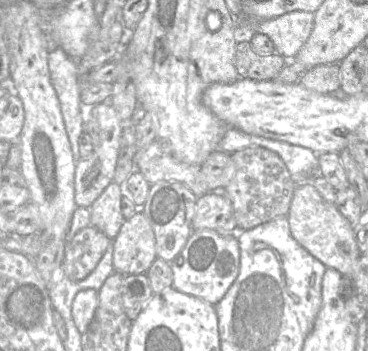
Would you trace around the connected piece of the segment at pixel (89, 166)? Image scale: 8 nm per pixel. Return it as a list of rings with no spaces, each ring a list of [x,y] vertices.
[[[104,100],[102,103],[93,105],[91,107],[91,114],[100,127],[100,145],[98,148],[94,148],[91,157],[80,159],[76,162],[74,177],[75,203],[77,207],[86,208],[89,208],[103,190],[113,181],[122,132],[122,121],[116,109],[110,103],[110,100]]]

